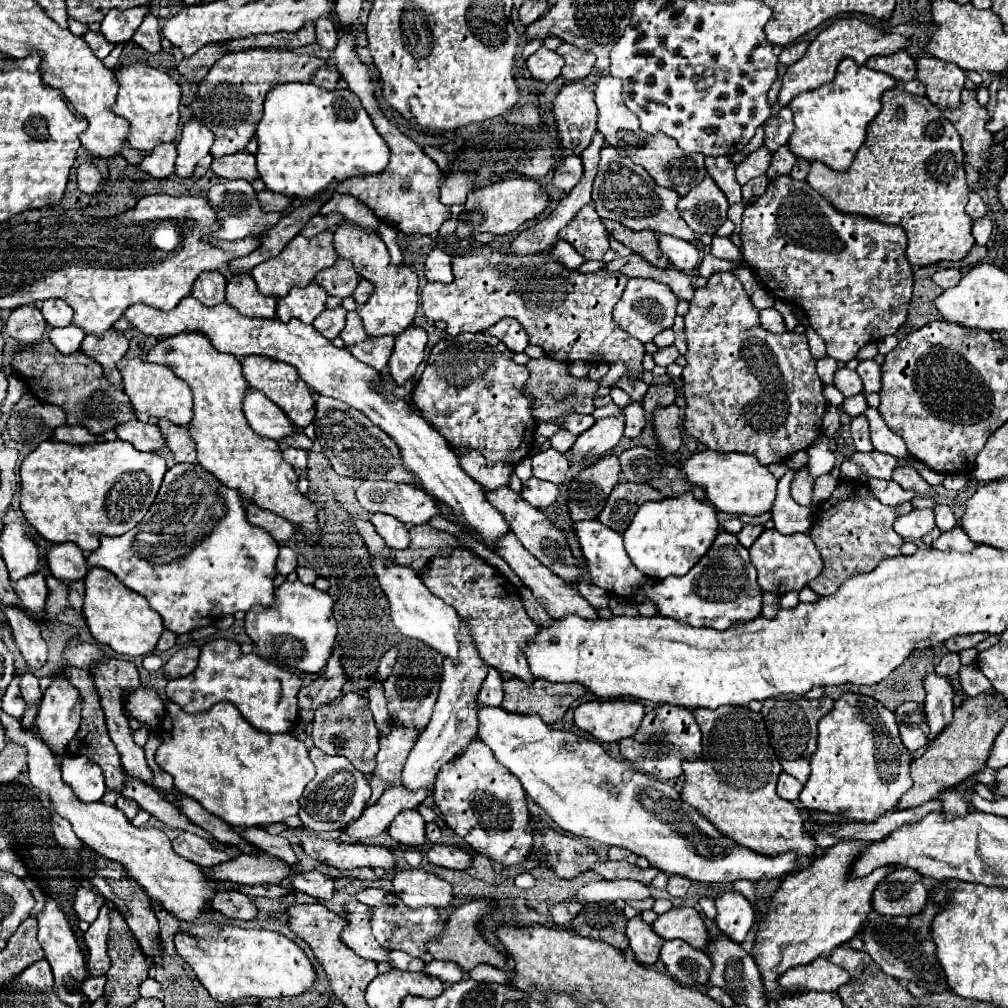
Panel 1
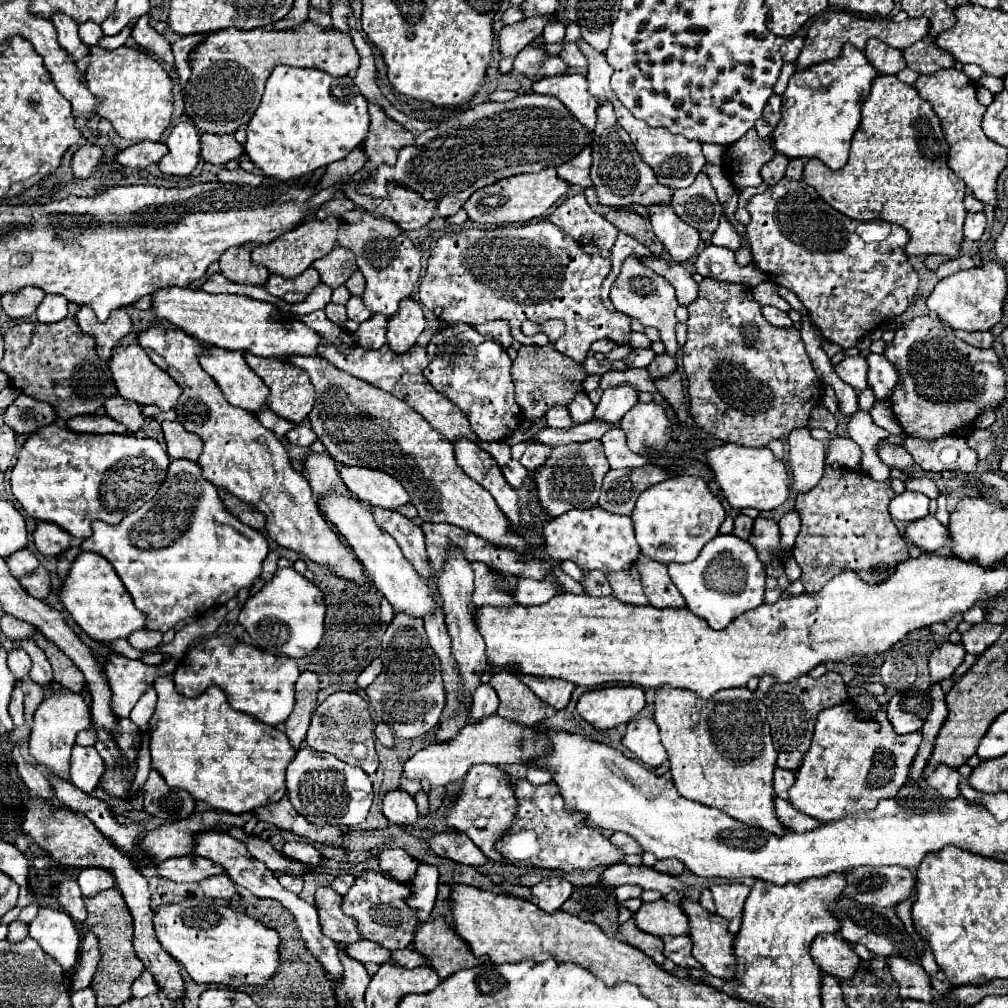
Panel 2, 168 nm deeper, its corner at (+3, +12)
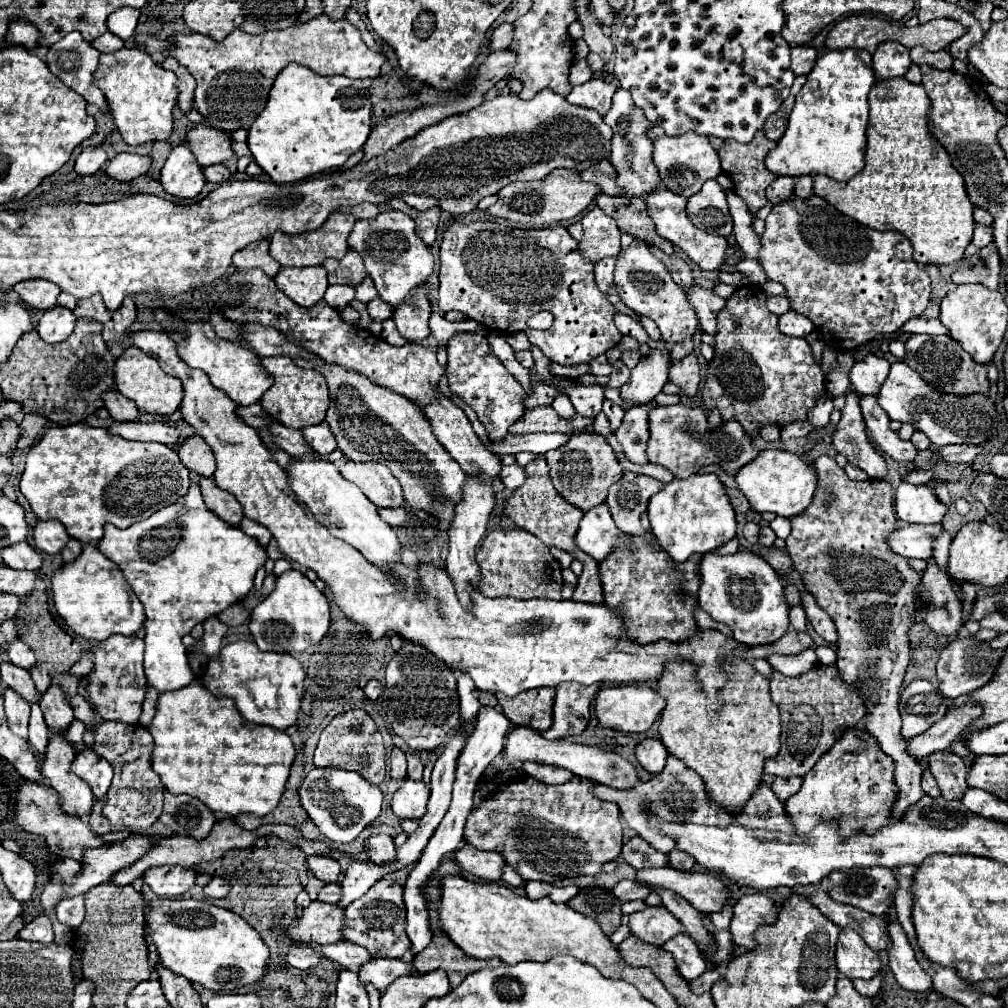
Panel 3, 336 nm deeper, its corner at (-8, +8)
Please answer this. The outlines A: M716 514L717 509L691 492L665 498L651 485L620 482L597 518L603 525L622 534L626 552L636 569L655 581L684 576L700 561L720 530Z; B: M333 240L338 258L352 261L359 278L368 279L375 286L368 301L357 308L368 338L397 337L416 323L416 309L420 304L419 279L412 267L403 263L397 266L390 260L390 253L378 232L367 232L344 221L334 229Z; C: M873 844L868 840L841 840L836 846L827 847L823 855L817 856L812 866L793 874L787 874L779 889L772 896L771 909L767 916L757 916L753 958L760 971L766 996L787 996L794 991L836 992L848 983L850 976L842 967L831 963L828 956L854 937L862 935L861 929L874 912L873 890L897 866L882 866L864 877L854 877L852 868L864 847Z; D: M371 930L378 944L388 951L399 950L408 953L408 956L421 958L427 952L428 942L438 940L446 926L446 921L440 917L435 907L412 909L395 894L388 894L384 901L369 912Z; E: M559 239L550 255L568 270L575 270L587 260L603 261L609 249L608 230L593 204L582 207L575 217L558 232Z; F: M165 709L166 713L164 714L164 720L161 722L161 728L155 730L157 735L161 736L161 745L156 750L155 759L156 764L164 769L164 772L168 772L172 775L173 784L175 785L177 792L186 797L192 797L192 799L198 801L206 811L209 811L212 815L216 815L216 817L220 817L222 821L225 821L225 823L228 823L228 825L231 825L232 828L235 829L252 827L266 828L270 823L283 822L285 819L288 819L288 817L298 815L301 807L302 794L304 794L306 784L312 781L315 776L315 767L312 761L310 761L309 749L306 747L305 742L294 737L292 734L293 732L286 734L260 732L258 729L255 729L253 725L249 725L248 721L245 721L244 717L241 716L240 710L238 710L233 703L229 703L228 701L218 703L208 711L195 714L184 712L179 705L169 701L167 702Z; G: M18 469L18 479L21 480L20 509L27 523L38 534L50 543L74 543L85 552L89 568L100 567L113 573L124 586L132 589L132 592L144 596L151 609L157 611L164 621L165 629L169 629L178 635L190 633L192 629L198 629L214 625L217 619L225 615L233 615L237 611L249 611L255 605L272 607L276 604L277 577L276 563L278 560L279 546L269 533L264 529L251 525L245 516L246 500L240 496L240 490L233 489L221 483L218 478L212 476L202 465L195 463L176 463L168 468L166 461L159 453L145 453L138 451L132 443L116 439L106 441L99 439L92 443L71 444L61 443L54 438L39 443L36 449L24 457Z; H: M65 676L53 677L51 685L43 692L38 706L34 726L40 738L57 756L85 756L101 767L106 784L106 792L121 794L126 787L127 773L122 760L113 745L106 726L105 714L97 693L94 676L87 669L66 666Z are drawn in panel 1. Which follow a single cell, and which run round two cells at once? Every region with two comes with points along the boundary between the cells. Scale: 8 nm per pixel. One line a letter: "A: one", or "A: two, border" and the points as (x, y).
A: two, border (664, 498), (644, 502), (635, 511), (622, 533)
B: one
C: two, border (827, 957), (821, 955), (803, 965), (788, 968), (776, 980), (788, 992)
D: one
E: two, border (559, 238), (567, 240), (587, 259)
F: one
G: two, border (169, 468), (143, 517), (122, 534), (103, 534), (97, 547), (86, 553)
H: two, border (66, 675), (66, 678), (80, 695), (81, 711), (78, 728), (64, 746), (65, 753)

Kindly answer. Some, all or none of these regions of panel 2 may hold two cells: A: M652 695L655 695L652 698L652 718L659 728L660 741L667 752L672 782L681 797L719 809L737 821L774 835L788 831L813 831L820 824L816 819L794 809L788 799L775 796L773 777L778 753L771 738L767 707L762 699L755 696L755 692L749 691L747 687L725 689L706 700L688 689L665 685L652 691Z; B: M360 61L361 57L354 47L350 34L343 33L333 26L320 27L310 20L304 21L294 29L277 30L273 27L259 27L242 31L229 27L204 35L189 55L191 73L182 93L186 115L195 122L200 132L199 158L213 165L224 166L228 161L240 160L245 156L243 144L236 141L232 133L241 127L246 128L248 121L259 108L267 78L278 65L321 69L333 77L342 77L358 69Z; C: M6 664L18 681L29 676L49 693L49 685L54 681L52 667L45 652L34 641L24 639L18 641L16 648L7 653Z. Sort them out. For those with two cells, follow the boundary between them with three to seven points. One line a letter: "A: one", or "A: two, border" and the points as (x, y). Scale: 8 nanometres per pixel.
A: two, border (775, 796), (773, 800), (774, 813), (776, 818), (788, 830)
B: two, border (200, 132), (216, 134), (231, 134)
C: two, border (17, 645), (30, 659), (31, 664), (28, 675)

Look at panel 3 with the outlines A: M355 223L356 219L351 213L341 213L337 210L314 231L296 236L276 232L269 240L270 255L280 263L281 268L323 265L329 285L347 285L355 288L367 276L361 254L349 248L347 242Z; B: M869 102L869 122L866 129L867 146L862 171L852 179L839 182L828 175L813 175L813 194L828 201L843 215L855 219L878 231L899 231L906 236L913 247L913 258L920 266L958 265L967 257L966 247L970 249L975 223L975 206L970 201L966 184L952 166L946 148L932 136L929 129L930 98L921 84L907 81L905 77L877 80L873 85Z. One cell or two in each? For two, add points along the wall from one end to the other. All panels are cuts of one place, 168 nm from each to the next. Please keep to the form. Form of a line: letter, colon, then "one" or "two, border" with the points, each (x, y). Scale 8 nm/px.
A: two, border (349, 248), (341, 257), (328, 257), (323, 264)
B: one

